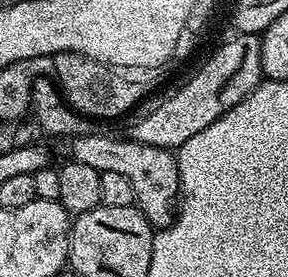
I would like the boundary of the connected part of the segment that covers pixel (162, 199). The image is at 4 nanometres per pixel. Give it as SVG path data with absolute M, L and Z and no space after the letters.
M104 131L70 138L70 160L86 163L97 172L118 171L125 175L133 187L135 205L156 230L166 229L175 219L181 200L179 191L179 159L170 149L149 147L149 143L137 143L123 137L110 137Z

